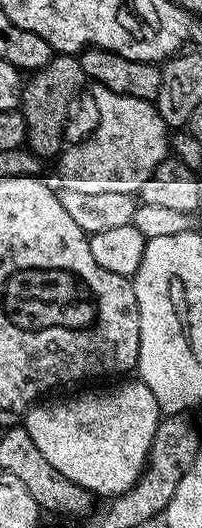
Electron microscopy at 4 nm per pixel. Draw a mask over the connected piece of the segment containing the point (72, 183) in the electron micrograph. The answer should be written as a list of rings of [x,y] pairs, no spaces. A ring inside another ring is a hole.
[[[93,86],[92,99],[96,102],[96,115],[100,120],[89,139],[65,146],[58,156],[60,179],[63,189],[75,189],[77,193],[136,193],[154,173],[154,169],[170,151],[170,131],[165,127],[155,102],[138,97],[126,97],[105,87]]]

